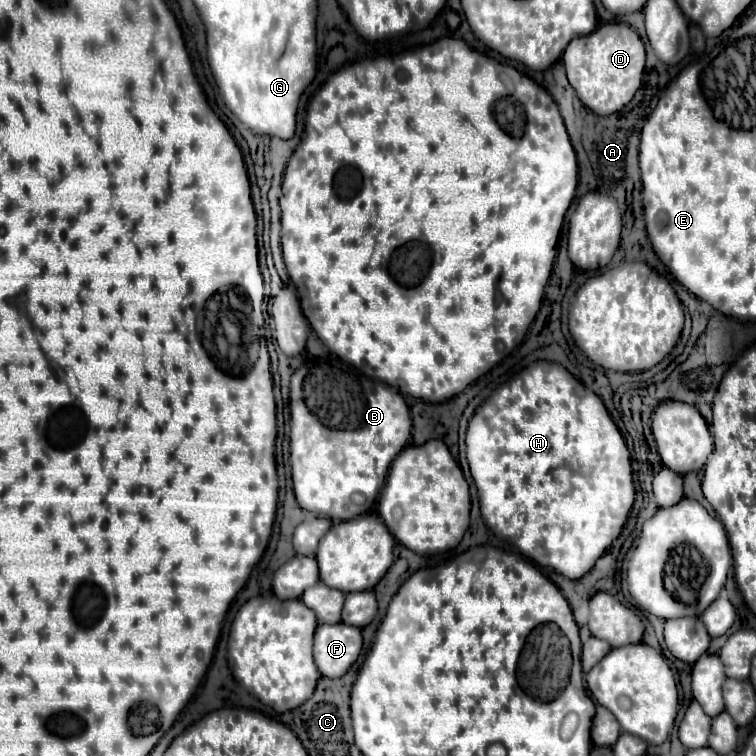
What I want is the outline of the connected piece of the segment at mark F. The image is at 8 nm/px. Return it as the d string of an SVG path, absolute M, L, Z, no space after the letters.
M344 622L320 624L314 636L314 660L322 676L342 678L358 660L362 650L362 632Z

